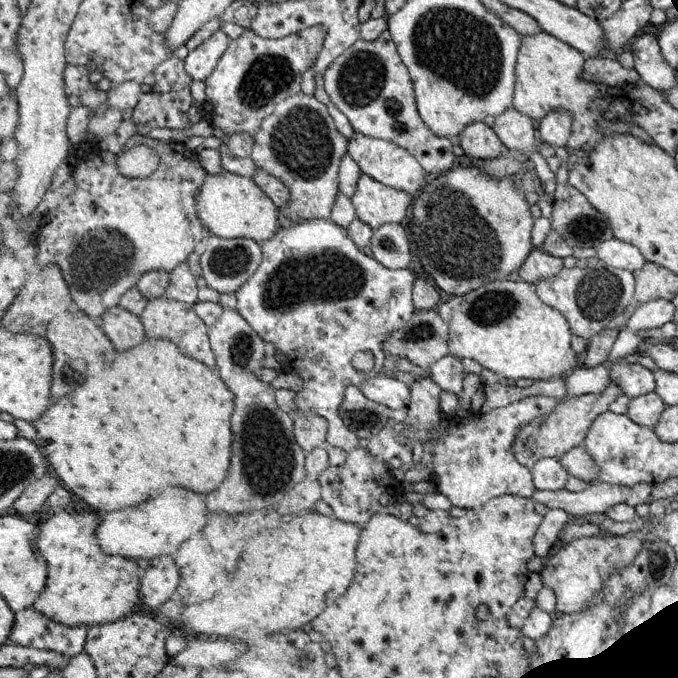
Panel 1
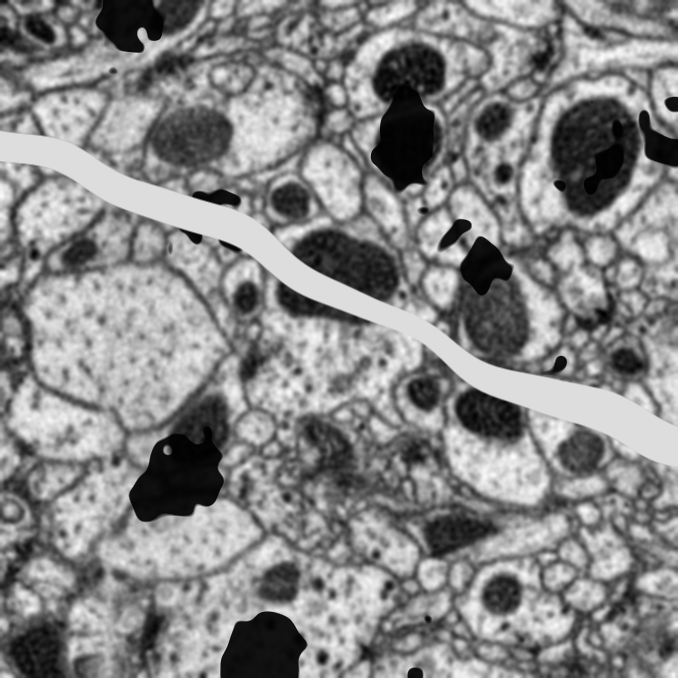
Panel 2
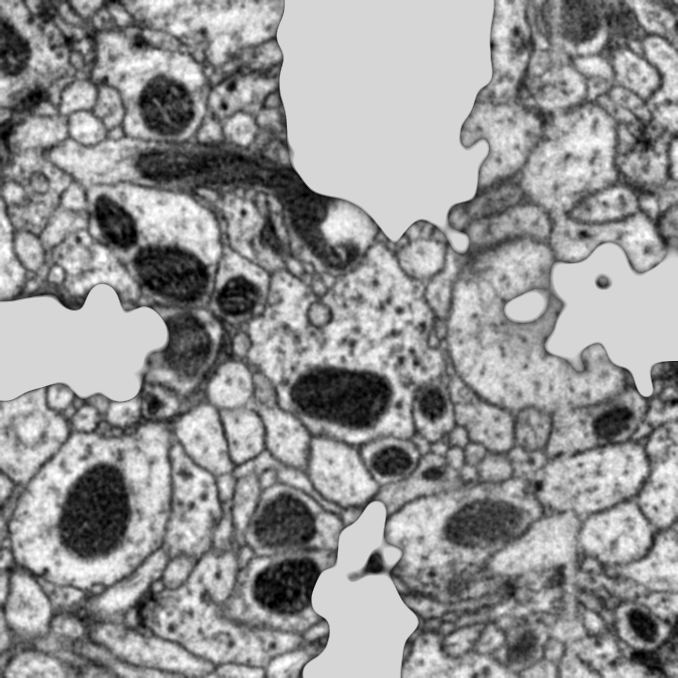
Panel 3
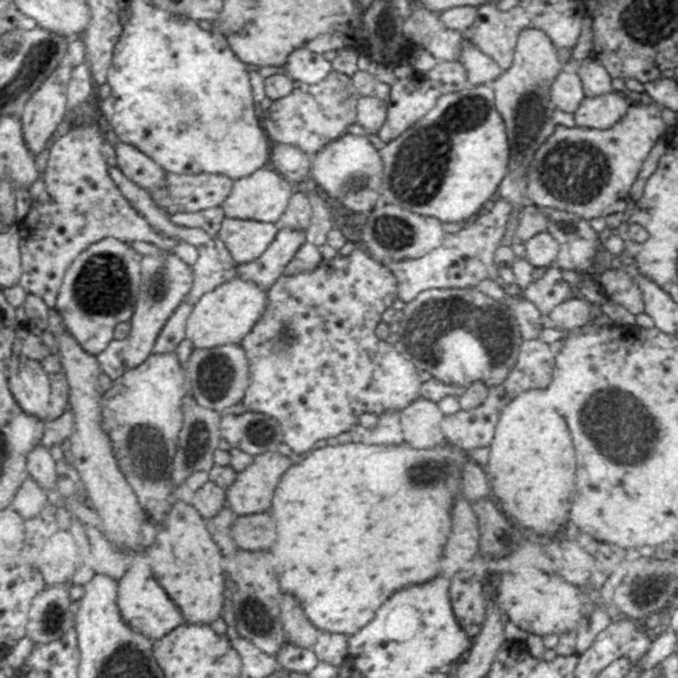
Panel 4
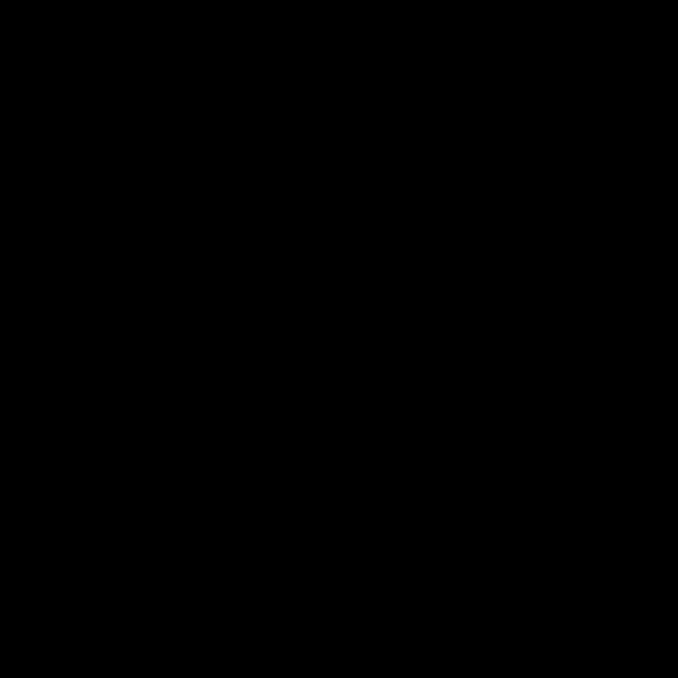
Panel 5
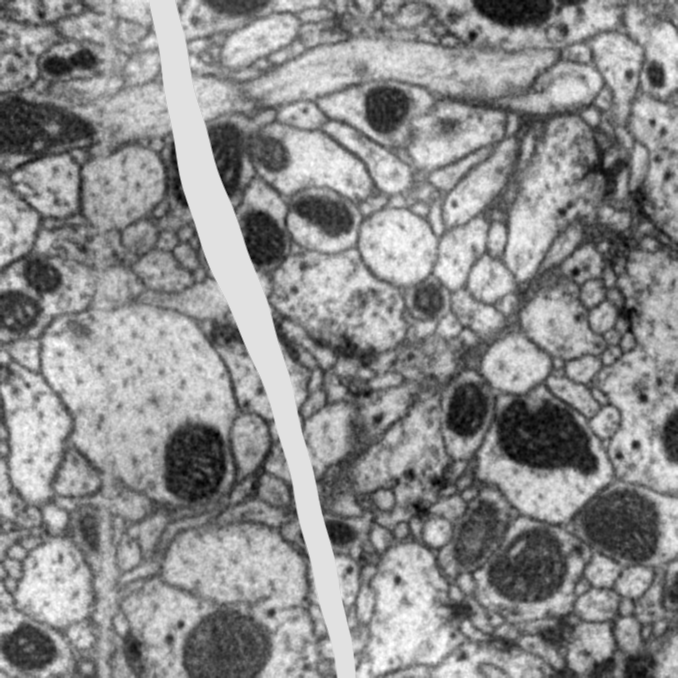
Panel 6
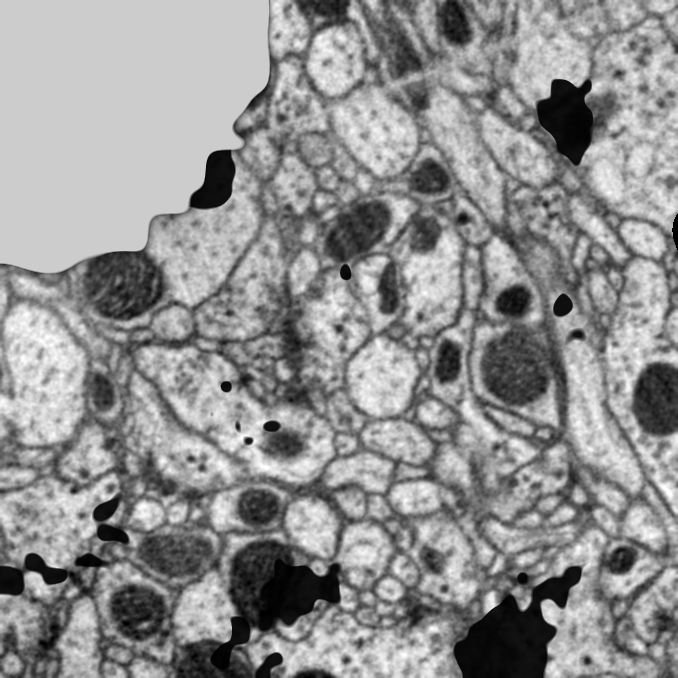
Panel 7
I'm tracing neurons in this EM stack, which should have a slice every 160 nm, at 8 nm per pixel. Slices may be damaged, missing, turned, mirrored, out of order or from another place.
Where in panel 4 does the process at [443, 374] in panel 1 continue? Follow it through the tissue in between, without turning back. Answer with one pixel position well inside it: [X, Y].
[315, 361]

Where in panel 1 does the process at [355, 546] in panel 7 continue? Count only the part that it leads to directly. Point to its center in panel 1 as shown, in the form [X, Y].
[480, 141]

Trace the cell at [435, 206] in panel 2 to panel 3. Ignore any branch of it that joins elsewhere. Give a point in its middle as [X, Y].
[189, 614]

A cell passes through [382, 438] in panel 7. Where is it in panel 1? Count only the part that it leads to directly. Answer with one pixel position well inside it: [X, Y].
[377, 203]

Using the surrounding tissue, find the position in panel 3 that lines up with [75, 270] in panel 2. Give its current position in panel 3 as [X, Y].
[599, 415]

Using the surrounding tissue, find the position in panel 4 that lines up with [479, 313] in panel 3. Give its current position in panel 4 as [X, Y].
[359, 480]

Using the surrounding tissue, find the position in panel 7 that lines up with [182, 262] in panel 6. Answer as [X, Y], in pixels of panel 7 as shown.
[320, 203]

